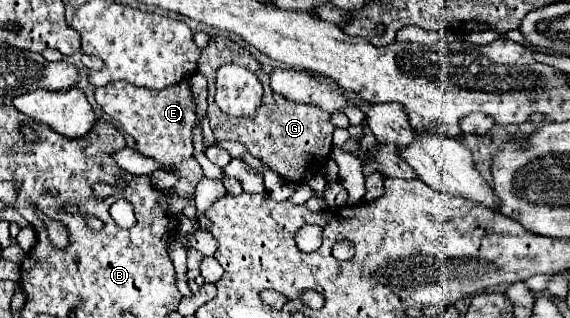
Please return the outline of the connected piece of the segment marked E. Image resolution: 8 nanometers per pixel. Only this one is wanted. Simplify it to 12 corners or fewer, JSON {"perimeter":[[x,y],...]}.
{"perimeter":[[188,78],[110,82],[96,102],[138,152],[176,166],[202,120]]}

